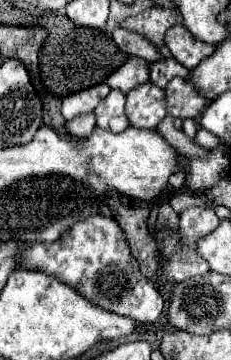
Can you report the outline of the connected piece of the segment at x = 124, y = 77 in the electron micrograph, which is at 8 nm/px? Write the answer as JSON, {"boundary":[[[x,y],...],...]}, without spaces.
{"boundary":[[[127,61],[125,65],[121,65],[109,79],[107,85],[111,89],[121,89],[123,93],[129,93],[133,87],[139,85],[139,81],[131,81],[131,61]]]}

